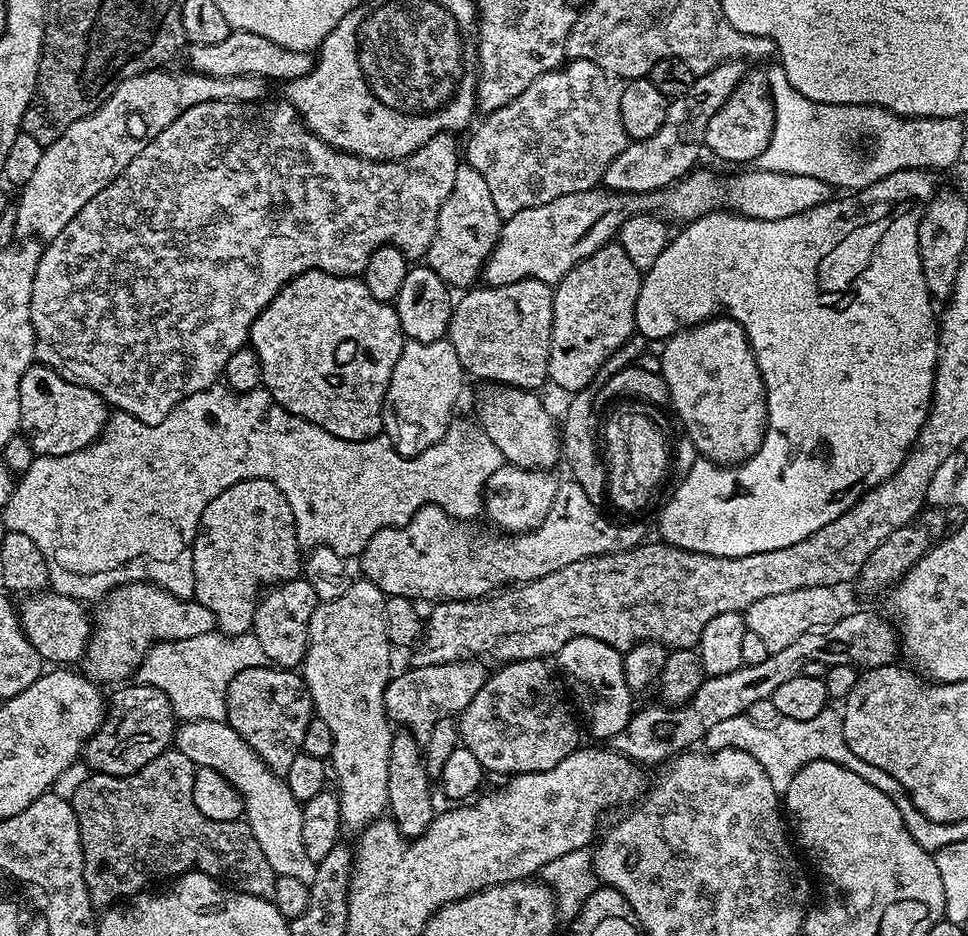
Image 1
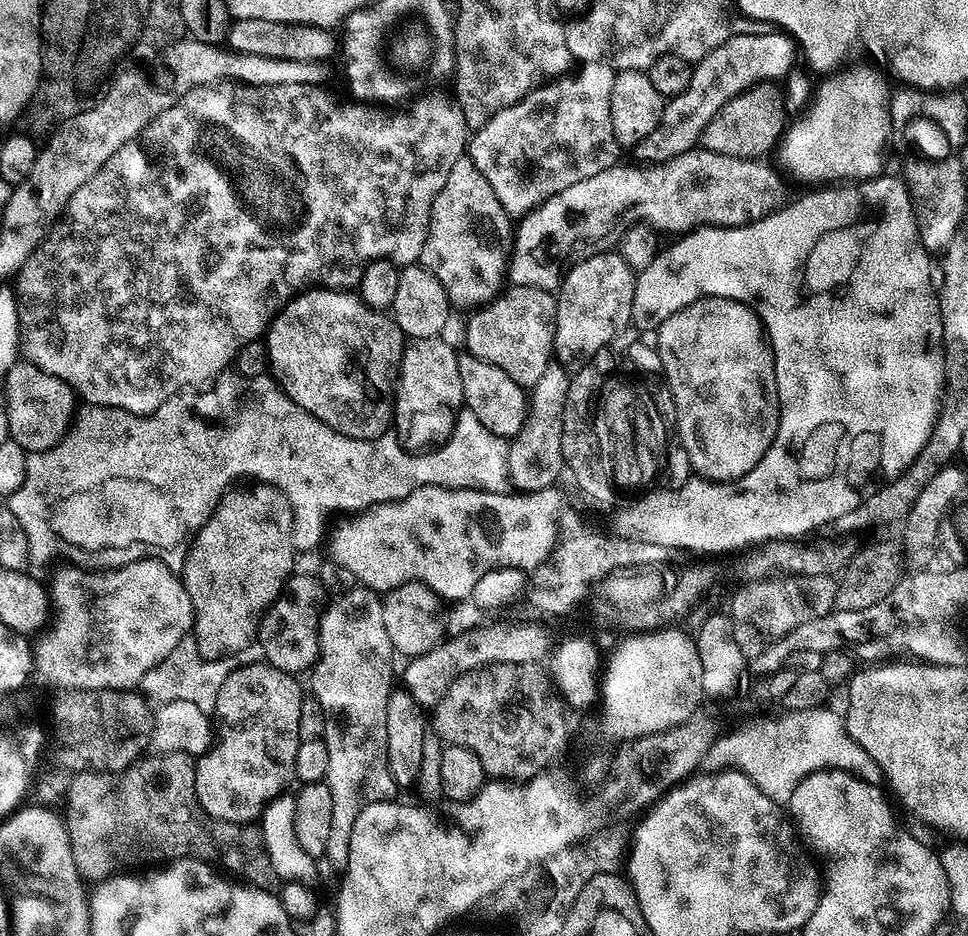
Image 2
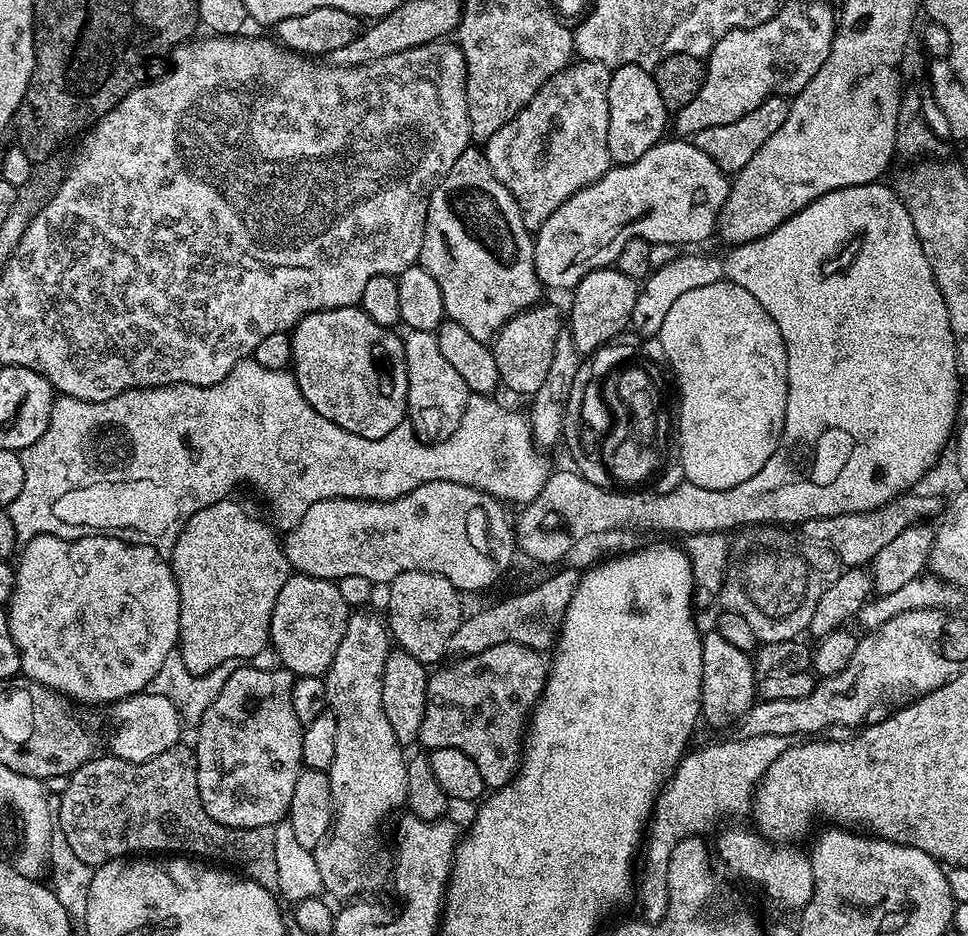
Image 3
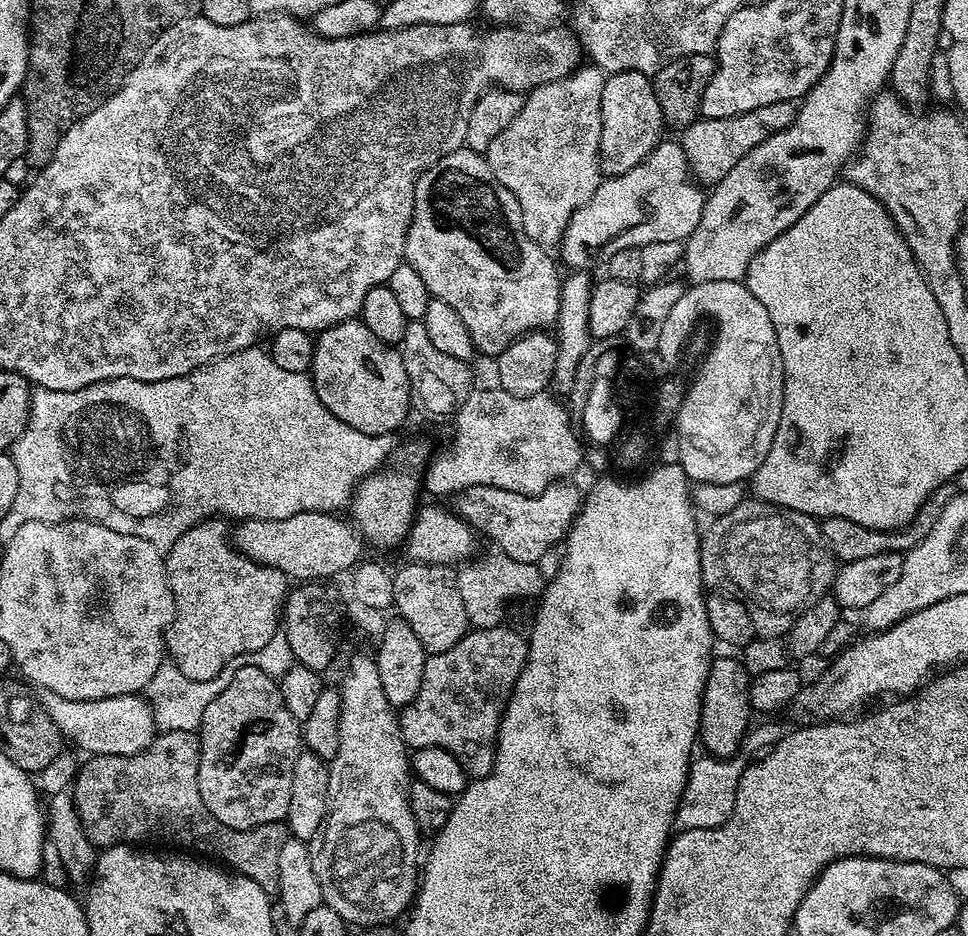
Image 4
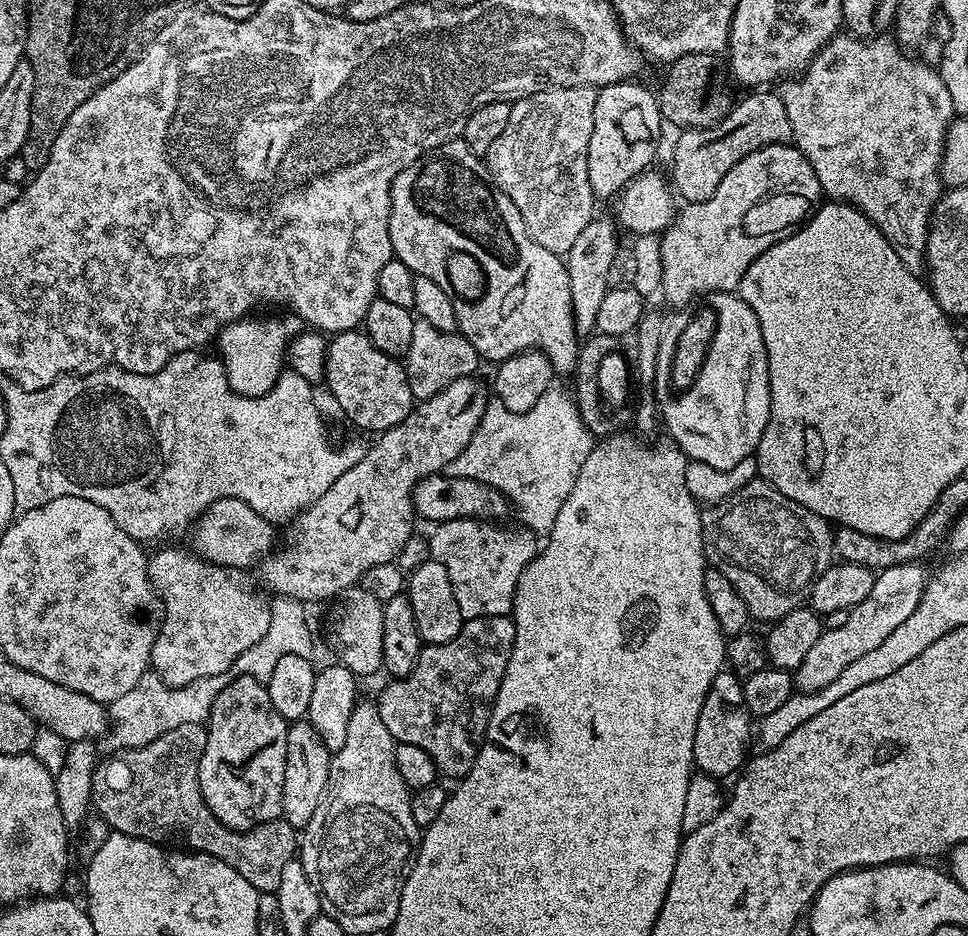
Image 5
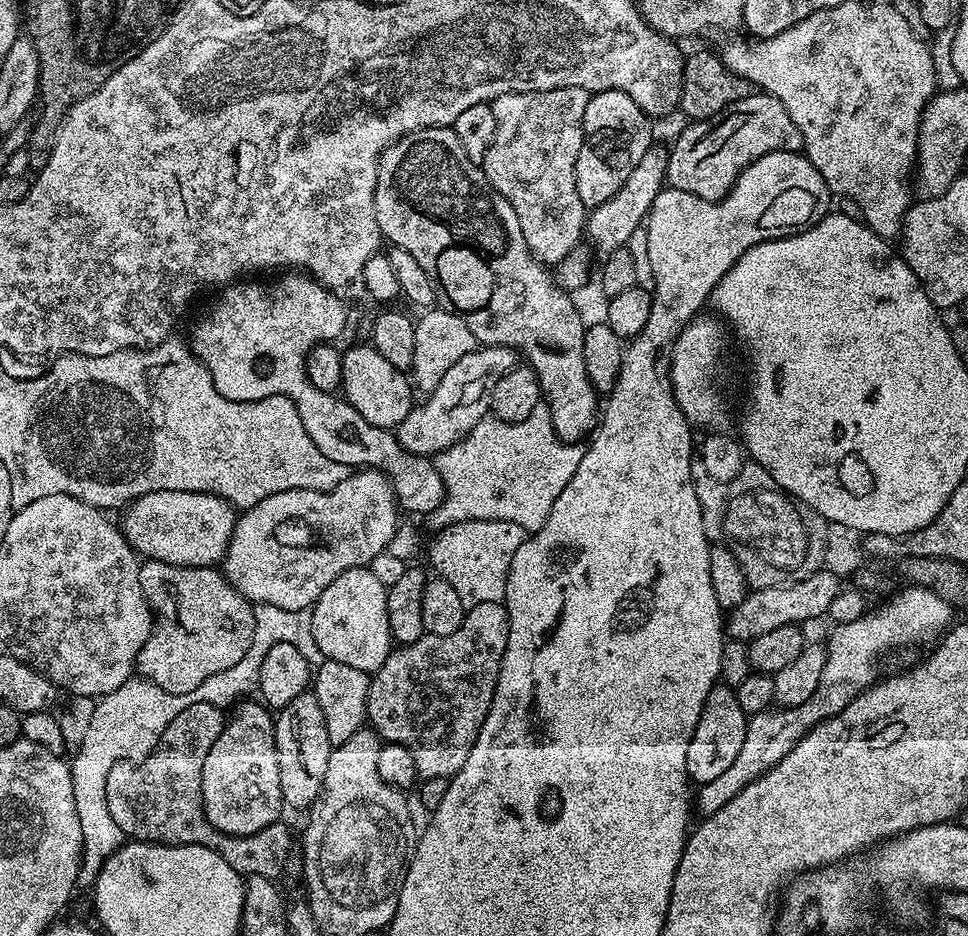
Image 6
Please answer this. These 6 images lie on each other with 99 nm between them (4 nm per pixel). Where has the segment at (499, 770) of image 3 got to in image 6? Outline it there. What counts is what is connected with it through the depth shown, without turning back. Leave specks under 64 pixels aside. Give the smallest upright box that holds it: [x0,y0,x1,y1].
[368,602,508,780]

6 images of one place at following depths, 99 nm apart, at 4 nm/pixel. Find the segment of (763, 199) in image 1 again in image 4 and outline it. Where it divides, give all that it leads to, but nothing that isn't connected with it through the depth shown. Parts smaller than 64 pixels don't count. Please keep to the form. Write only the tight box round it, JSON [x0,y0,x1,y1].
[558,139,706,270]

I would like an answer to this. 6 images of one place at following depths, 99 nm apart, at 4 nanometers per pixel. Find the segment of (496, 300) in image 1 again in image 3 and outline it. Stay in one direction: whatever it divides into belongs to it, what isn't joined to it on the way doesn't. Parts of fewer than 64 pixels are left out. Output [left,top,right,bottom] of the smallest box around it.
[491,303,562,398]

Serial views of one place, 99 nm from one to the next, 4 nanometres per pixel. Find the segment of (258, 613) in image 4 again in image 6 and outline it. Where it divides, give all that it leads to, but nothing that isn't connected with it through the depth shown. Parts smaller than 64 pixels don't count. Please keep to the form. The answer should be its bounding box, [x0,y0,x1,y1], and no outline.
[135,559,256,694]

